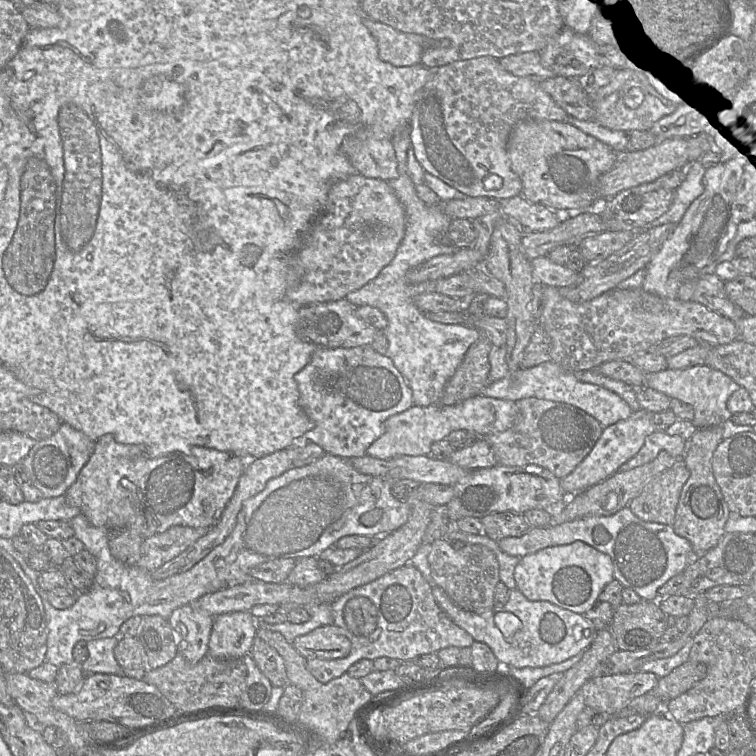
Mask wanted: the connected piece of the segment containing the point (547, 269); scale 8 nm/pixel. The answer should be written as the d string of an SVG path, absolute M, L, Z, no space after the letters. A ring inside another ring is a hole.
M547 255L531 259L530 265L533 277L544 286L569 286L579 278L579 272L553 262Z

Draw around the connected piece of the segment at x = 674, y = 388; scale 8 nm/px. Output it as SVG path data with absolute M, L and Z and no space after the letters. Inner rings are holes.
M702 364L684 369L666 368L646 374L645 387L662 392L670 398L679 399L693 408L693 422L698 428L722 425L724 421L731 418L732 414L727 408L727 401L729 396L740 386L723 372Z

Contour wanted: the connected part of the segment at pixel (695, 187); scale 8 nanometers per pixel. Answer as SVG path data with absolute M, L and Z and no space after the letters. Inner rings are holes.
M698 160L687 166L684 180L674 191L674 199L668 210L660 217L647 224L644 230L666 223L678 224L690 204L703 193L705 171L706 168L704 168Z

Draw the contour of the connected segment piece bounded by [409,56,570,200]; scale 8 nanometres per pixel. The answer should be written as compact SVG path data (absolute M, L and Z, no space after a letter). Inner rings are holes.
M491 56L457 60L432 70L435 70L432 77L418 93L409 122L411 145L424 171L470 197L502 200L521 194L522 182L511 167L507 150L513 126L525 119L568 123L570 115L555 103L539 82L509 73Z

